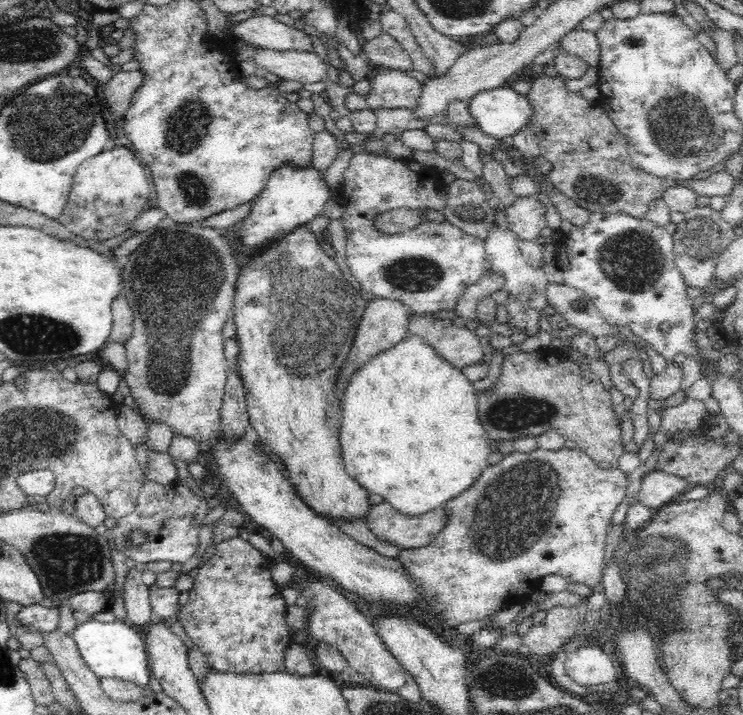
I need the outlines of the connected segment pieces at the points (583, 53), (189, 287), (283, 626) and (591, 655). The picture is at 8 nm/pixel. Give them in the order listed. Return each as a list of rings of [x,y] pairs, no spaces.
[[[572,30],[565,34],[557,45],[568,54],[580,57],[588,66],[599,66],[600,58],[600,33],[587,30]]]
[[[170,222],[162,228],[155,230],[151,236],[146,239],[139,247],[127,256],[127,261],[122,267],[122,292],[126,292],[126,298],[134,310],[134,320],[132,322],[132,336],[128,338],[125,344],[126,357],[128,358],[128,367],[122,372],[124,380],[127,382],[130,394],[138,404],[137,412],[152,420],[152,423],[164,423],[168,425],[174,435],[182,435],[193,438],[204,448],[215,439],[219,432],[221,424],[221,408],[223,396],[225,393],[225,384],[228,378],[228,360],[224,355],[224,342],[226,338],[222,337],[222,330],[228,320],[228,316],[234,308],[234,290],[236,290],[237,274],[239,266],[237,266],[237,258],[231,253],[228,241],[218,232],[218,229],[204,227],[201,224],[182,224]]]
[[[239,536],[217,544],[213,555],[199,570],[189,599],[175,619],[182,623],[211,670],[236,674],[286,671],[284,653],[292,642],[292,634],[285,621],[288,606],[271,573],[275,559],[264,557]]]
[[[586,645],[577,648],[573,652],[565,652],[564,659],[564,667],[567,675],[574,682],[584,687],[592,686],[592,684],[606,684],[606,682],[623,679],[622,671],[618,664],[615,663],[615,655],[594,646]]]

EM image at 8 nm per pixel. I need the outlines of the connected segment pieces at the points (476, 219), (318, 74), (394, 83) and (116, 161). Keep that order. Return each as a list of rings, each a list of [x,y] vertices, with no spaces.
[[[457,178],[450,182],[442,212],[450,224],[482,240],[494,224],[494,211],[475,181]]]
[[[257,47],[253,58],[257,68],[276,74],[280,80],[312,84],[327,79],[328,65],[312,51],[277,51]]]
[[[384,69],[372,76],[372,89],[365,100],[371,109],[408,108],[412,110],[420,100],[422,84],[404,70]]]
[[[116,145],[86,159],[73,176],[68,202],[57,218],[73,235],[93,240],[108,240],[126,232],[137,216],[152,203],[152,184],[145,166],[127,147]]]

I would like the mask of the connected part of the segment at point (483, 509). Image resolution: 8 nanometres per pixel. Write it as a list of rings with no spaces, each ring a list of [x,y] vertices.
[[[564,446],[560,450],[542,450],[538,448],[528,452],[528,454],[514,451],[503,457],[500,462],[493,465],[489,464],[468,490],[464,490],[456,498],[448,500],[444,506],[449,512],[448,520],[445,522],[444,528],[436,535],[436,538],[433,538],[433,541],[428,543],[428,546],[402,549],[400,556],[395,560],[404,567],[405,573],[409,574],[409,577],[417,584],[421,598],[437,614],[441,614],[441,620],[450,627],[457,627],[459,624],[464,624],[464,622],[478,620],[478,618],[484,618],[488,614],[494,614],[502,606],[523,604],[528,594],[532,592],[530,582],[540,582],[544,576],[550,574],[558,574],[570,584],[586,584],[586,586],[593,587],[601,584],[607,528],[611,524],[614,510],[626,496],[626,484],[628,484],[628,474],[618,468],[610,470],[596,466],[595,462],[582,449],[568,449]]]

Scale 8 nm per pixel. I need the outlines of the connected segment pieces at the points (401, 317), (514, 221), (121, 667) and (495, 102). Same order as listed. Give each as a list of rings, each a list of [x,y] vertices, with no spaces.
[[[378,298],[370,300],[359,323],[354,344],[350,348],[350,354],[348,354],[346,362],[339,368],[337,374],[337,387],[338,390],[342,390],[342,394],[348,384],[348,380],[350,380],[350,376],[358,368],[365,366],[373,357],[383,351],[392,349],[396,344],[408,338],[408,322],[410,322],[411,318],[411,310],[400,302]]]
[[[534,195],[517,197],[505,211],[509,229],[519,240],[535,241],[540,231],[547,228],[544,216],[546,208]]]
[[[92,619],[79,623],[70,634],[75,640],[80,656],[85,664],[99,678],[113,678],[137,683],[140,687],[148,686],[149,664],[148,653],[142,631],[129,622],[100,622]]]
[[[509,86],[476,94],[468,101],[468,110],[479,127],[496,139],[512,138],[526,125],[531,126],[533,117],[529,98]]]

